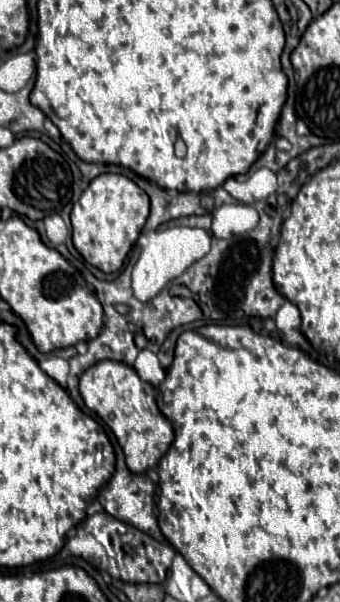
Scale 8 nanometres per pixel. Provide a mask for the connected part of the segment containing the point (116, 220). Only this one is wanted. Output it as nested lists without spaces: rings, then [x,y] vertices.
[[[99,174],[89,182],[70,214],[72,242],[77,252],[103,272],[123,266],[149,216],[149,196],[123,174]]]

